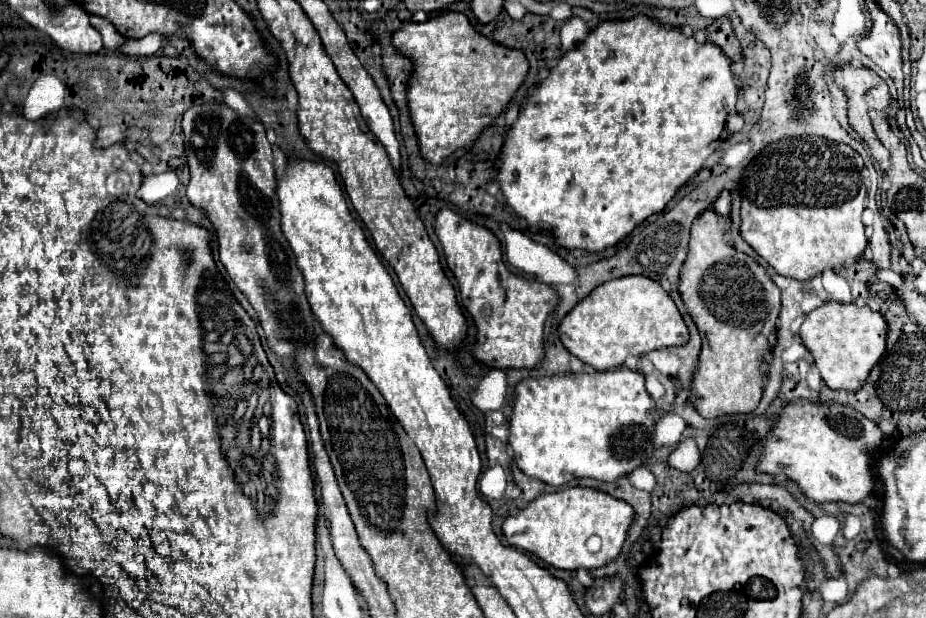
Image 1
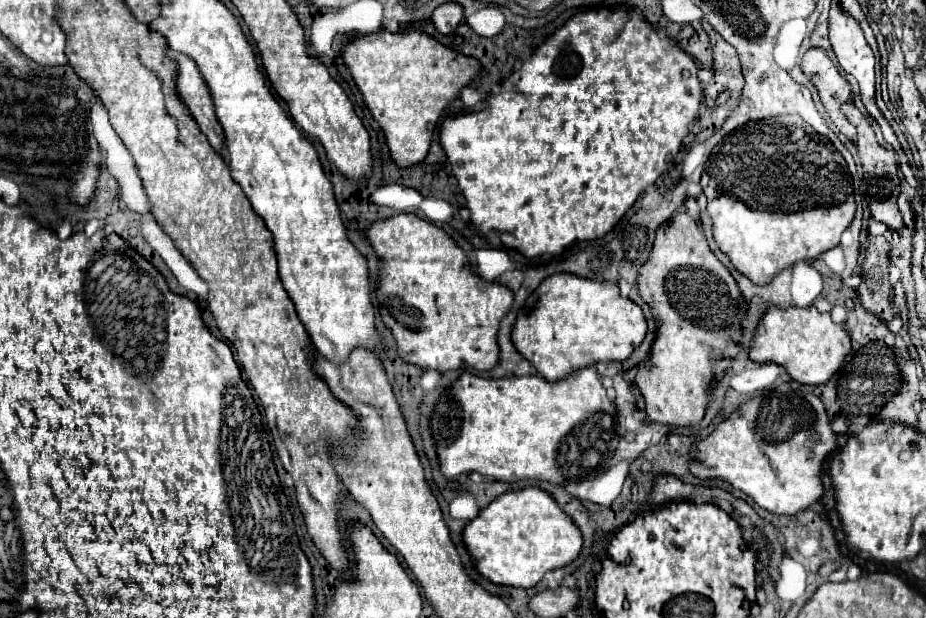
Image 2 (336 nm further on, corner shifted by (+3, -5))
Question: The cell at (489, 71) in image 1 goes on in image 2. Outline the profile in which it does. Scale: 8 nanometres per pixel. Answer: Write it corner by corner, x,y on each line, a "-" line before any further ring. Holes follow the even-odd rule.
372,32
356,36
344,48
344,62
358,84
364,102
384,130
388,148
400,168
424,162
434,128
458,92
482,74
482,64
458,54
424,32

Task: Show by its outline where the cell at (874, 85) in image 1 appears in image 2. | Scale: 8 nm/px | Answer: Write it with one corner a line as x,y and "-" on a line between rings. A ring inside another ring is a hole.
810,48
802,58
802,72
816,86
820,100
840,134
844,134
848,140
856,140
856,128
844,118
840,110
842,104
852,100
852,88
848,80
836,70
826,50

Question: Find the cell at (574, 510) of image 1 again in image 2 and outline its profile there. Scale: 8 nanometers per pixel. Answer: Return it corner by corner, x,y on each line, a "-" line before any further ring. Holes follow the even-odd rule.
524,488
506,492
480,510
480,514
464,528
464,542
482,576
494,584
532,588
546,572
572,564
582,552
584,536
552,494
540,488

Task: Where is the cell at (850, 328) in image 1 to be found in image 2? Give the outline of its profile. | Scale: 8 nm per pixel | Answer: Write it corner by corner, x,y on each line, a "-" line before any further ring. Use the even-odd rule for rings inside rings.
814,306
808,308
770,308
758,324
750,358
756,362
776,362
788,370
788,374
802,384
828,384
832,376
842,368
850,354
850,336
842,324
834,324
828,312
818,312

